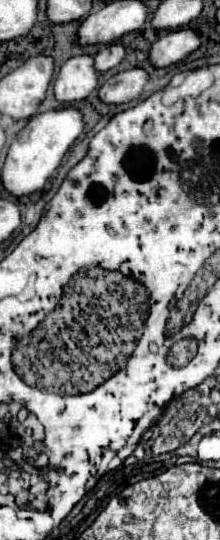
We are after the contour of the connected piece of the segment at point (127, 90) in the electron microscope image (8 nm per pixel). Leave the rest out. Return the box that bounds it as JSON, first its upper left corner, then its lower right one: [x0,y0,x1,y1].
[98,68,148,104]

